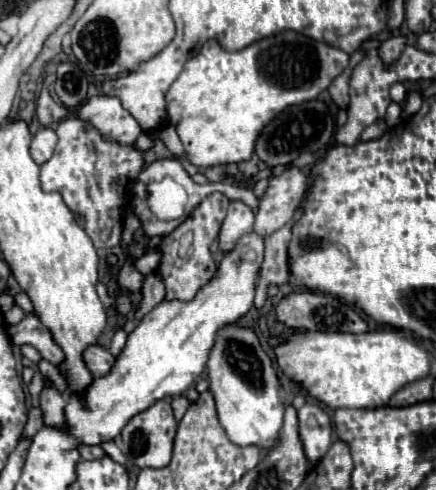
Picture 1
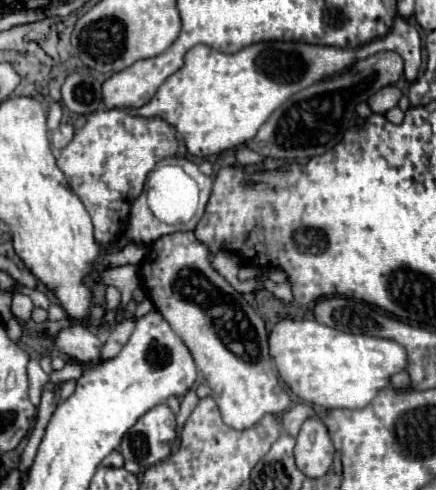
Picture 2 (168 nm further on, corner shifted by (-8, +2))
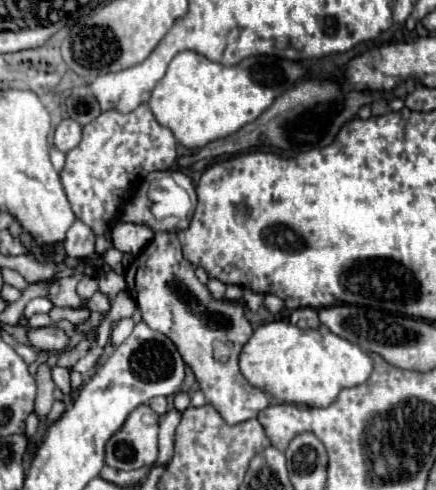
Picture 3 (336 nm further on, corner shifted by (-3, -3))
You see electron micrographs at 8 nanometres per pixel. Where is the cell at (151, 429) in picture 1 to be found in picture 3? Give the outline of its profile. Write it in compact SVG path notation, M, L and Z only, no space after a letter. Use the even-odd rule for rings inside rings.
M143 404L137 408L123 428L107 442L107 464L119 470L135 470L153 464L159 456L159 416Z

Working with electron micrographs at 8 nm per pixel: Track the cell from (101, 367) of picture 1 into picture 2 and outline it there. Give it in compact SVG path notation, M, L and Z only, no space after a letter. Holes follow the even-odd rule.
M68 325L56 333L54 347L72 359L96 363L100 357L102 343L98 341L98 337L94 333L88 331L88 327Z

